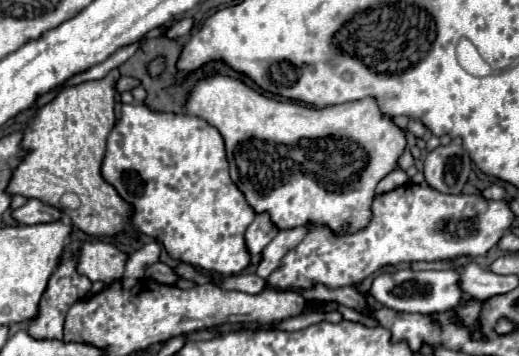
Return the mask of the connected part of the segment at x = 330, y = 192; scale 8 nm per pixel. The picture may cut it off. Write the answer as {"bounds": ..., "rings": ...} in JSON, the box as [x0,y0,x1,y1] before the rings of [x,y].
{"bounds":[186,75,408,231],"rings":[[[212,75],[210,79],[198,81],[194,91],[190,93],[186,109],[188,109],[190,115],[208,121],[210,125],[214,125],[220,131],[220,135],[224,137],[224,143],[226,143],[226,155],[228,155],[228,163],[230,163],[232,181],[244,193],[244,197],[246,197],[248,205],[254,209],[254,213],[260,215],[262,211],[266,211],[266,215],[270,215],[270,219],[274,219],[274,227],[278,227],[282,231],[290,229],[290,227],[334,227],[334,231],[362,231],[362,227],[366,227],[366,223],[370,223],[370,207],[372,207],[374,197],[376,197],[376,185],[388,173],[398,169],[398,161],[400,161],[400,157],[406,149],[406,143],[408,143],[406,141],[406,131],[400,129],[390,115],[382,113],[376,99],[360,99],[360,101],[352,101],[352,103],[342,103],[342,105],[316,109],[316,107],[294,103],[294,101],[268,99],[268,97],[256,93],[254,89],[250,89],[248,85],[244,85],[242,81],[232,79],[232,77],[222,77],[222,75]]]}

